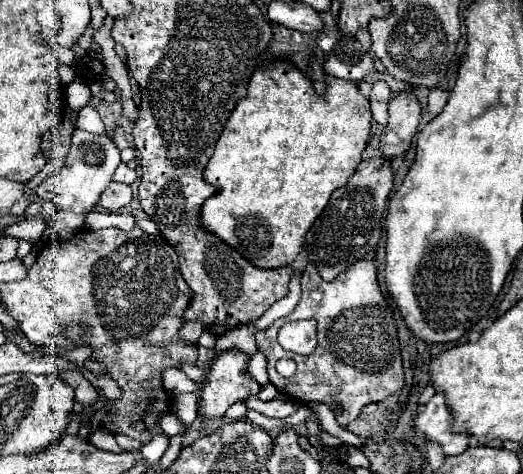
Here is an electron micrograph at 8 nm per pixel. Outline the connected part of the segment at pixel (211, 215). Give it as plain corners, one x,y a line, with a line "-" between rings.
277,61
273,65
269,65
267,69
257,69
249,81
247,87
247,97
243,97
235,111
231,113
217,145
215,145
215,153
211,157
211,161
207,163
203,177
205,181
209,181
209,185
217,187
217,193
213,197
209,197
203,207
201,207
201,227
207,233
213,233
215,237
219,237
221,241
225,241
229,247
233,247
241,257
245,257
251,265
259,267
259,269
279,269
285,265
291,265
295,261
295,257
299,255
301,247
303,247
303,237
309,231
309,227
313,225
313,221
321,215
321,211
325,209
331,193
339,187
343,187
349,179
349,175
355,173
357,165
361,163
361,153
367,145
369,139
369,129
371,129
371,111
369,111
369,101
359,93
357,83
355,81
345,81
345,79
335,79
335,77
325,77
327,81
327,91
323,95
317,95
313,89
313,83
309,77
305,77
301,71
297,71
295,67
291,67
289,63

